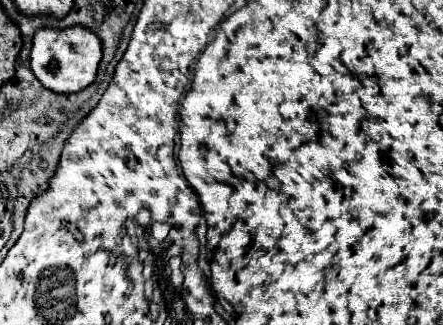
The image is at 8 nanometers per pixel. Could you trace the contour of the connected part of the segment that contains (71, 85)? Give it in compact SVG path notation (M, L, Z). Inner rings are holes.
M69 26L63 30L39 28L35 32L33 48L31 48L31 56L29 56L31 58L31 70L37 76L37 80L49 90L63 92L63 94L77 92L95 80L97 68L101 62L101 54L103 54L101 50L103 50L103 46L101 46L99 36L85 26ZM51 62L57 62L55 70L49 68Z

